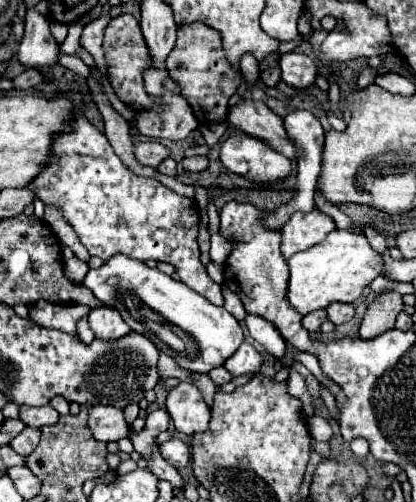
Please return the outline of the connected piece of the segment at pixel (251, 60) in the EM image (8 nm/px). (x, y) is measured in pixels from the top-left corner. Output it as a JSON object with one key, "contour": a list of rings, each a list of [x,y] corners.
{"contour":[[[250,53],[242,55],[242,59],[240,59],[240,71],[242,71],[244,79],[252,85],[252,83],[258,79],[258,75],[260,75],[260,69],[258,69],[258,59],[256,59],[254,55],[250,55]]]}

